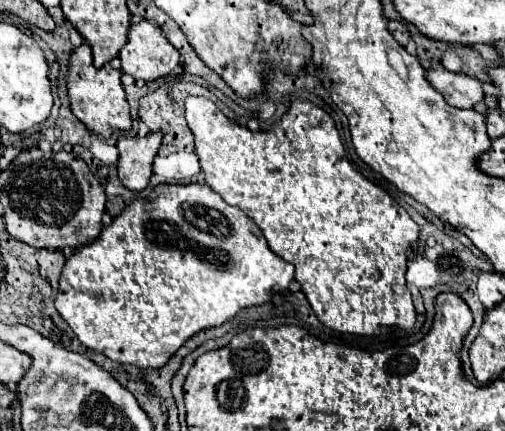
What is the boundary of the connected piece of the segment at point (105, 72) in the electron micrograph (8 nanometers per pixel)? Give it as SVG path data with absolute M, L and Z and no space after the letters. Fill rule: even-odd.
M83 42L79 48L73 50L69 58L69 72L67 72L67 88L73 114L95 134L103 138L111 138L115 132L131 130L131 116L129 104L125 100L125 92L121 86L121 72L115 70L111 64L103 68L93 66L91 46Z

